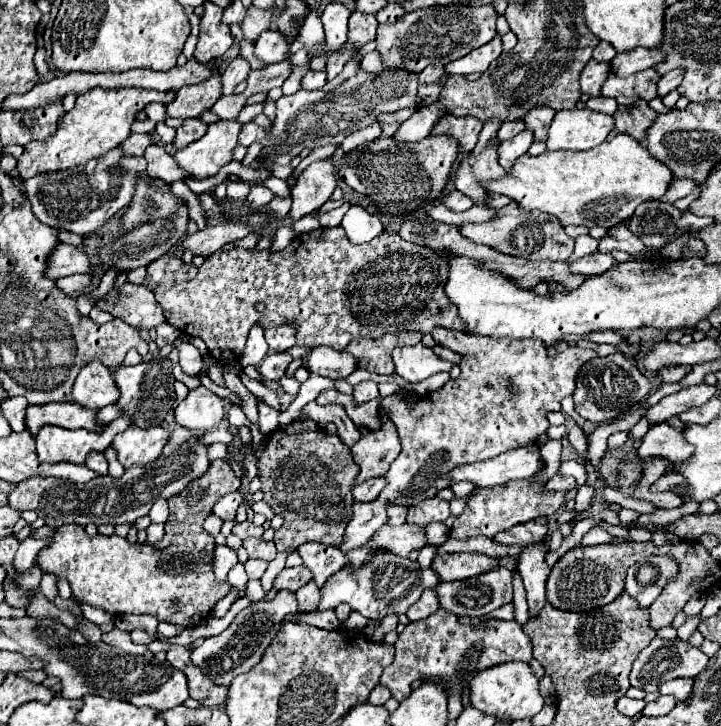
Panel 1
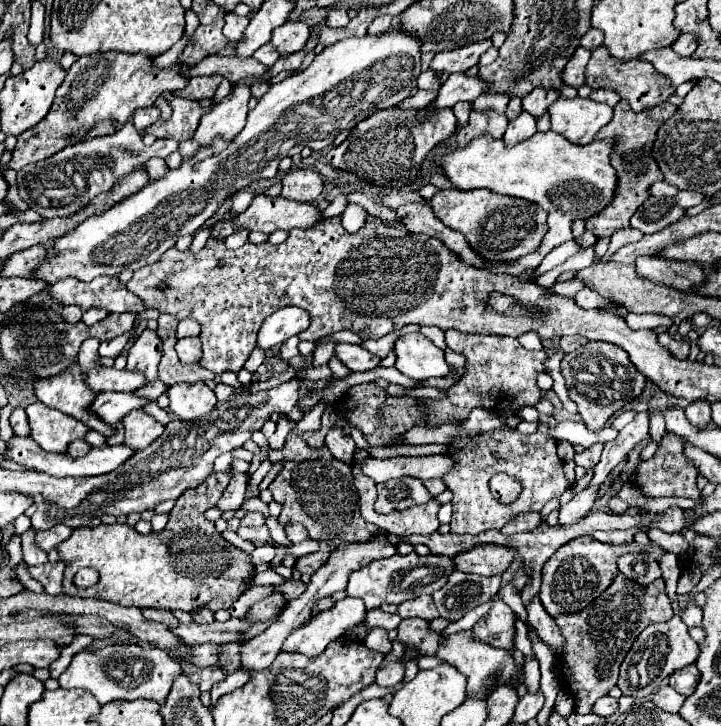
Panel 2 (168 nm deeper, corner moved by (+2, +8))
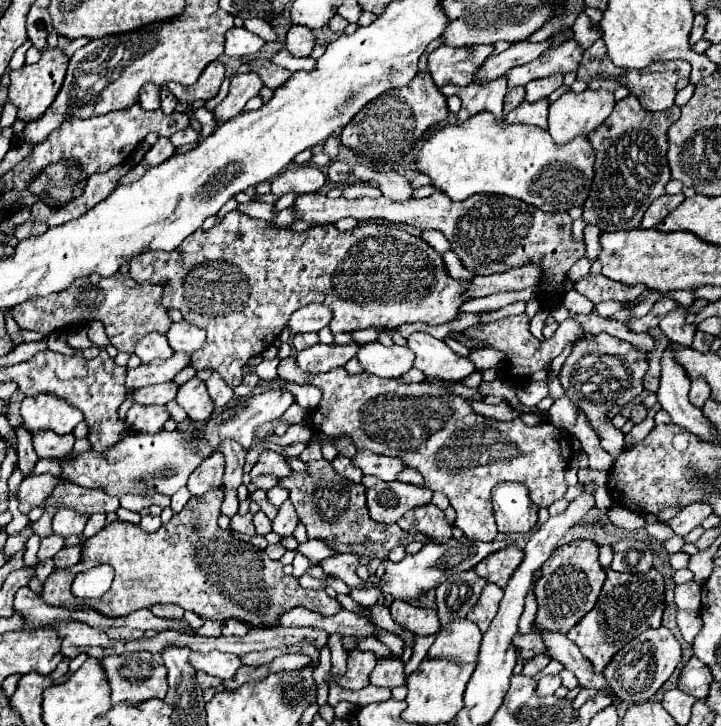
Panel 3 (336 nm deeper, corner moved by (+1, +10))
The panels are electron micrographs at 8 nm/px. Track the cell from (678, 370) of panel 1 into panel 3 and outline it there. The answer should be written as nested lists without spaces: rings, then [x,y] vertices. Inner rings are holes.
[[[678,306],[672,312],[668,312],[668,316],[664,316],[664,320],[660,322],[660,330],[672,342],[682,344],[682,346],[690,346],[694,340],[694,332],[696,332],[696,324],[688,324],[686,316],[688,316],[688,310]]]

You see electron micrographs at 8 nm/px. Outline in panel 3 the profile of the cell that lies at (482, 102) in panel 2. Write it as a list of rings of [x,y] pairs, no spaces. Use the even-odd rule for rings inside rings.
[[[570,38],[560,46],[556,46],[554,50],[548,50],[546,54],[536,58],[536,62],[530,62],[528,66],[516,66],[516,70],[508,70],[508,88],[526,86],[530,80],[544,78],[548,74],[556,72],[566,74],[578,70],[580,58],[582,58],[582,48],[576,40]]]

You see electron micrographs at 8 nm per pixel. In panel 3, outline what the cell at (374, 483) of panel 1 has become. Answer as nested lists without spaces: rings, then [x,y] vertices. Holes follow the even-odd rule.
[[[358,450],[350,460],[352,466],[362,470],[362,474],[370,474],[380,480],[396,480],[396,476],[406,468],[400,458],[384,458],[372,450]]]

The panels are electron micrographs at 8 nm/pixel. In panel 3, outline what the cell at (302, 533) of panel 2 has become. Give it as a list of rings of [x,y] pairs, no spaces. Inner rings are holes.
[[[286,500],[286,502],[278,508],[276,518],[272,520],[272,530],[274,530],[276,534],[280,534],[280,536],[292,536],[296,524],[298,524],[296,510],[294,510],[292,502]]]

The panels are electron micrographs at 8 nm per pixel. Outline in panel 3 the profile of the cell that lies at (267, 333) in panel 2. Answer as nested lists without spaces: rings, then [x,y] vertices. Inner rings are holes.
[[[308,304],[296,314],[292,314],[288,328],[292,328],[294,334],[300,332],[320,332],[324,326],[328,326],[332,320],[332,310],[324,304]]]

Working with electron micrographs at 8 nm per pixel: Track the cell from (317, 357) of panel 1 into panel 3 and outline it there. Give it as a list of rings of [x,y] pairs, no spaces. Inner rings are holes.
[[[380,342],[364,344],[356,356],[368,374],[380,378],[400,378],[414,364],[414,354],[404,346],[382,346]]]

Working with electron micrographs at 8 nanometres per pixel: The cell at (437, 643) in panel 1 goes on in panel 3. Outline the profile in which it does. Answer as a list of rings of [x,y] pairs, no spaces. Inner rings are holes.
[[[488,582],[488,584],[484,586],[484,590],[482,590],[478,602],[472,606],[466,618],[472,622],[476,622],[478,628],[480,628],[482,632],[486,632],[488,626],[490,626],[490,622],[492,622],[492,618],[496,616],[496,610],[498,610],[498,606],[500,606],[502,596],[504,596],[502,588]]]

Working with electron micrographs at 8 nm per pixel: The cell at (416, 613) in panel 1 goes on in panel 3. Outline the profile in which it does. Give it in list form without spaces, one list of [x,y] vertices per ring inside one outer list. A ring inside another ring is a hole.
[[[394,600],[390,606],[390,616],[396,624],[408,628],[416,636],[430,636],[440,630],[440,622],[436,610],[418,608],[404,600]]]

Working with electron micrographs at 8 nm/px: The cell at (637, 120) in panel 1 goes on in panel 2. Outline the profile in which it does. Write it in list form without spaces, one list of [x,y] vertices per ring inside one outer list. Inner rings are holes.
[[[621,100],[617,106],[615,106],[615,114],[611,118],[609,124],[605,124],[599,132],[597,132],[597,140],[607,140],[611,136],[617,136],[619,144],[613,152],[613,162],[615,164],[615,170],[619,172],[619,192],[613,200],[613,204],[609,204],[609,208],[605,208],[599,216],[587,220],[587,228],[595,234],[595,236],[611,236],[615,230],[619,228],[627,228],[629,226],[629,218],[635,214],[635,210],[649,198],[647,194],[647,188],[657,182],[657,180],[663,180],[663,174],[659,170],[659,166],[655,164],[653,160],[653,154],[651,154],[651,148],[653,148],[653,142],[655,142],[655,134],[657,134],[657,128],[663,120],[667,120],[677,108],[669,102],[661,106],[653,106],[653,108],[647,108],[643,112],[633,112],[631,106],[627,104],[627,100]]]

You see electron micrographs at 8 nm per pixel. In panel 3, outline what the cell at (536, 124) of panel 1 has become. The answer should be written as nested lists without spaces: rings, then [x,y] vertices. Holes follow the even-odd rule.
[[[552,74],[540,80],[532,80],[526,84],[526,100],[528,102],[536,102],[540,98],[550,96],[558,86],[562,86],[562,74]]]

